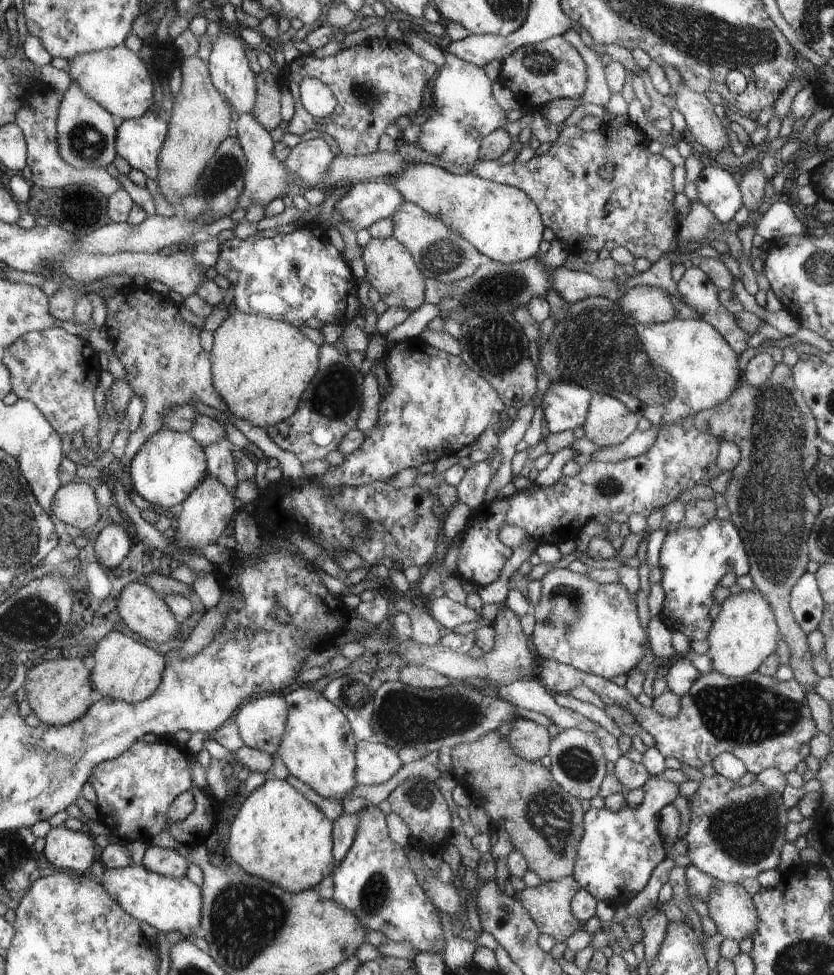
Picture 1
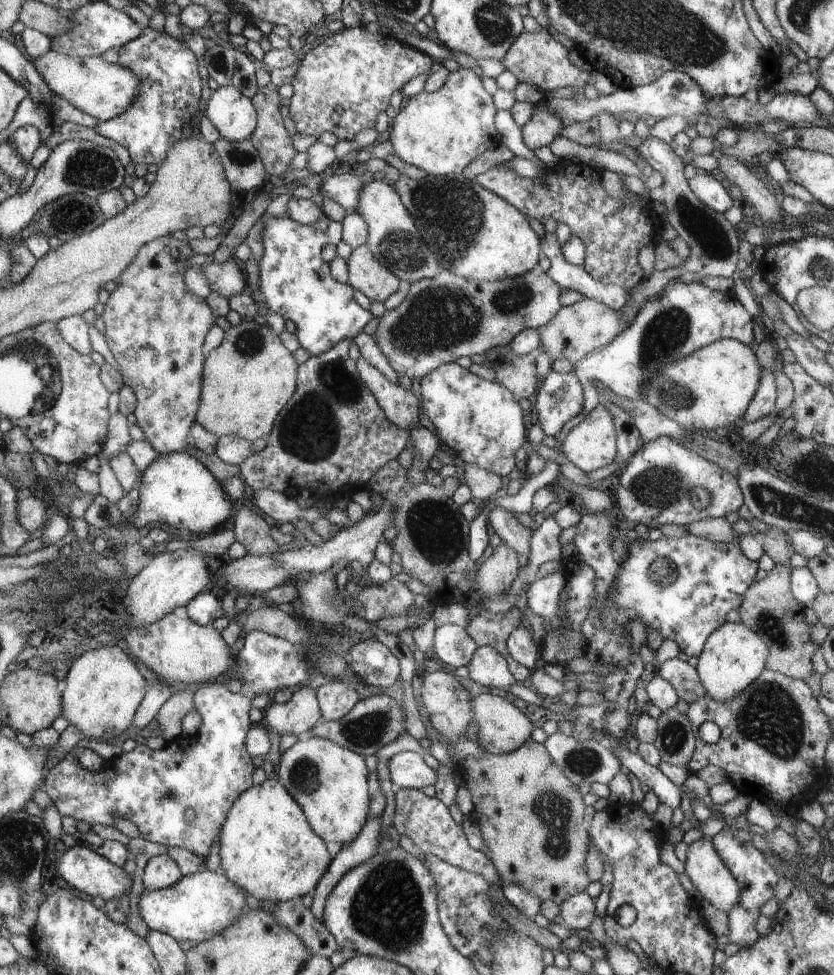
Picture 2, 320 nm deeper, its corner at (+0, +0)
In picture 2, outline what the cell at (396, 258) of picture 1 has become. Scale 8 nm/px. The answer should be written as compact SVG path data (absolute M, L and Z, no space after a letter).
M366 243L350 253L346 264L348 284L372 303L384 302L402 284L402 280L375 257Z

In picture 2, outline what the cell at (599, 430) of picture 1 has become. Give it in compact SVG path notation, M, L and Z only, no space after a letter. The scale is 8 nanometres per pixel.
M596 404L596 408L587 415L577 427L574 427L561 444L561 452L565 454L567 462L572 462L576 468L588 474L592 470L608 466L617 453L617 434L613 416L607 407Z

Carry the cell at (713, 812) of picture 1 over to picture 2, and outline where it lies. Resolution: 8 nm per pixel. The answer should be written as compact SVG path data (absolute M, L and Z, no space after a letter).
M727 824L717 835L712 837L714 848L718 851L720 858L736 879L741 890L739 906L730 909L727 913L729 916L730 935L727 937L730 941L735 942L742 949L752 946L759 938L758 932L754 927L756 919L761 915L760 908L770 900L775 894L775 888L782 876L777 870L766 862L764 855L752 843L741 844L728 831L730 826Z

